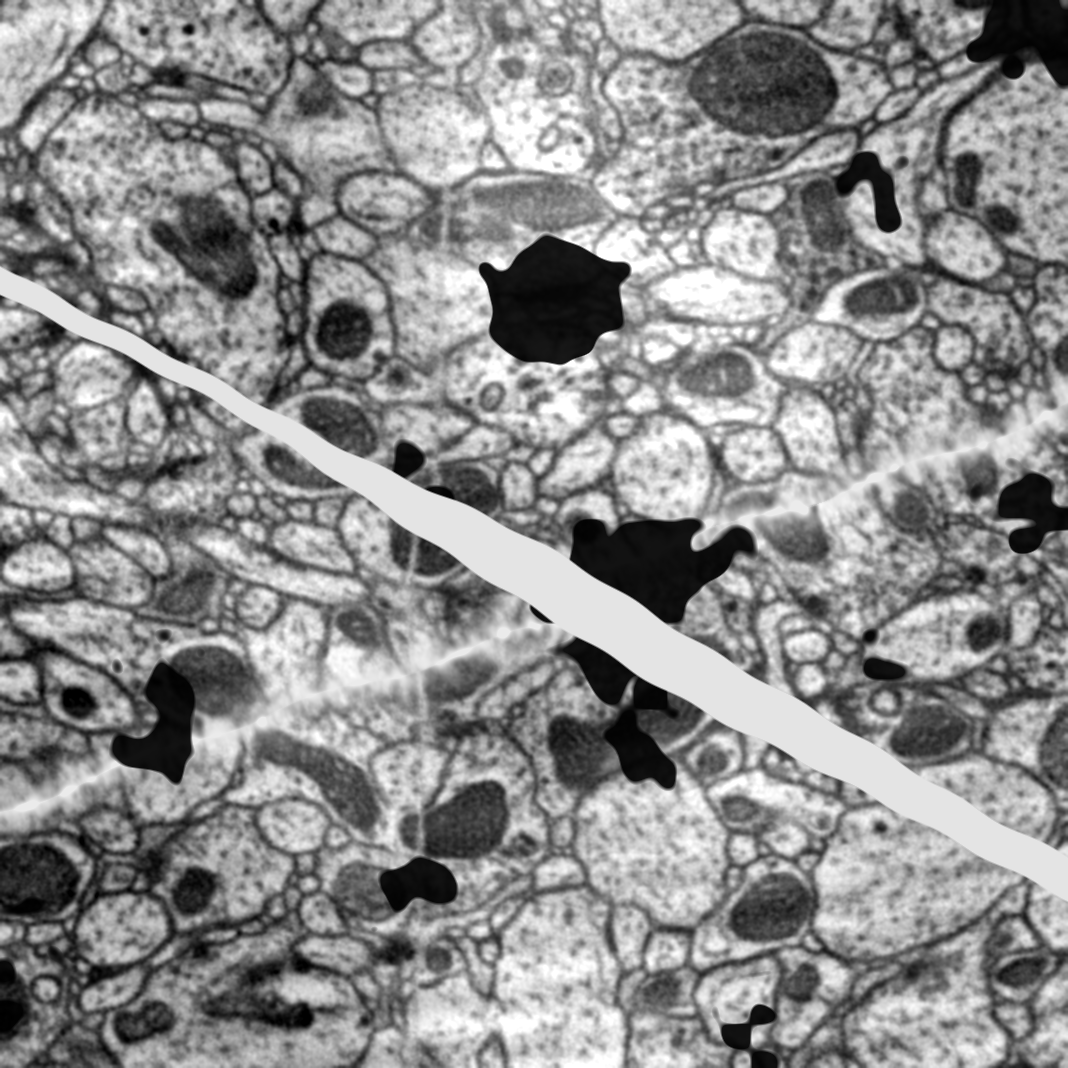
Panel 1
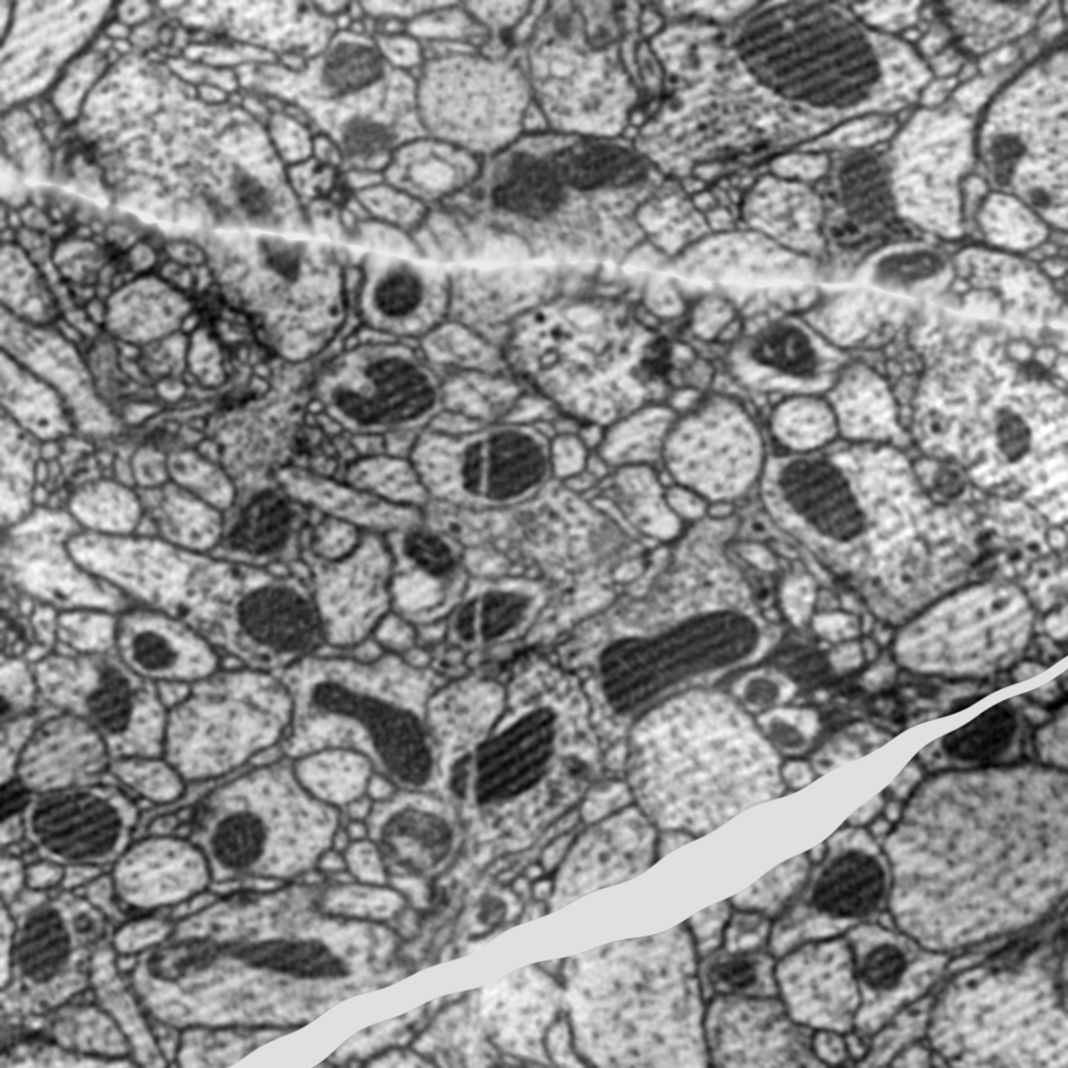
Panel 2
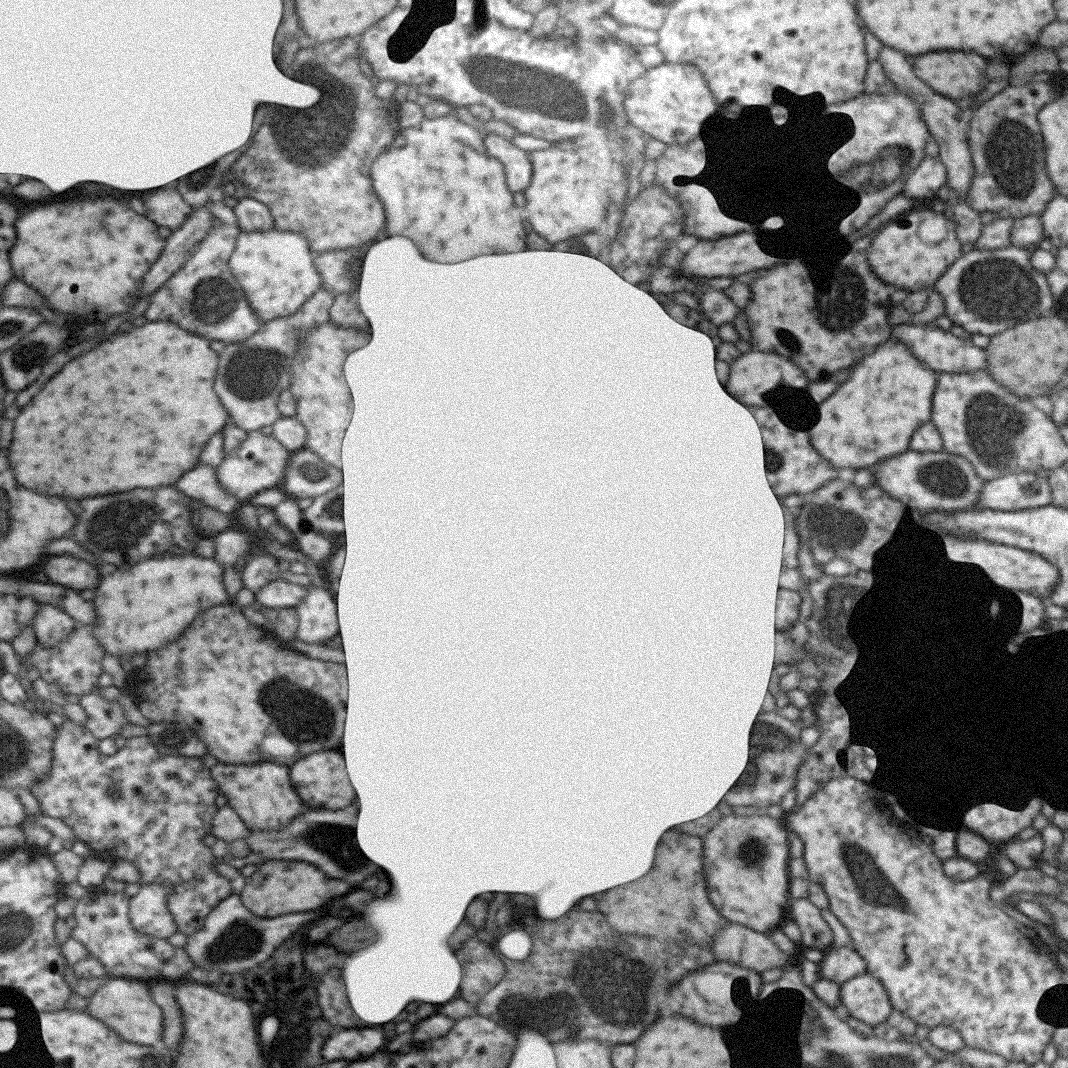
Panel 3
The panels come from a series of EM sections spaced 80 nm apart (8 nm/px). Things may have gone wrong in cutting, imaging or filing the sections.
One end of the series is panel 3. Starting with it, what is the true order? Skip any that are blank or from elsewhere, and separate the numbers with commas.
3, 2, 1

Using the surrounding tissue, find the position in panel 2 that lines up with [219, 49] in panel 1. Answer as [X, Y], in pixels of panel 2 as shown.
[260, 15]

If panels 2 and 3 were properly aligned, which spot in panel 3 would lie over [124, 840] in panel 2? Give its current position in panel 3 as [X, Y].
[949, 281]

